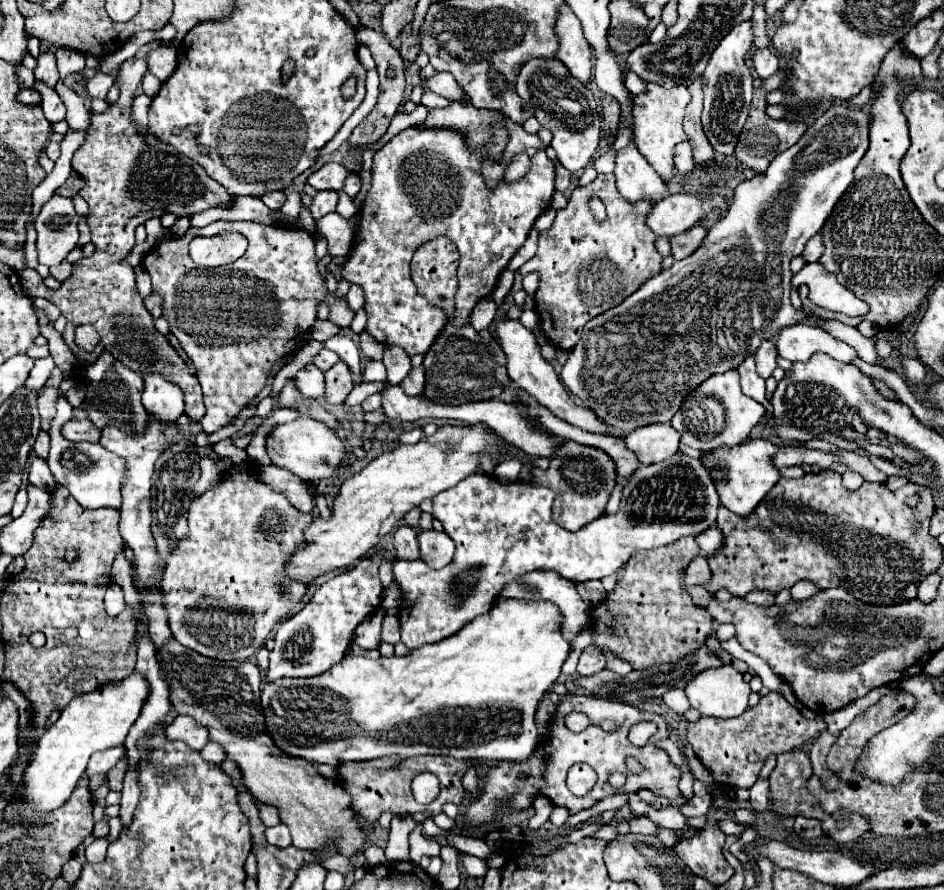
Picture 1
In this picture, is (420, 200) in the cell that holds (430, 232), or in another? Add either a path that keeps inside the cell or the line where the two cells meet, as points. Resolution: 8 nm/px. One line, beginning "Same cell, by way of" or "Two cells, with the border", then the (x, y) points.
Same cell, by way of (430, 227)

